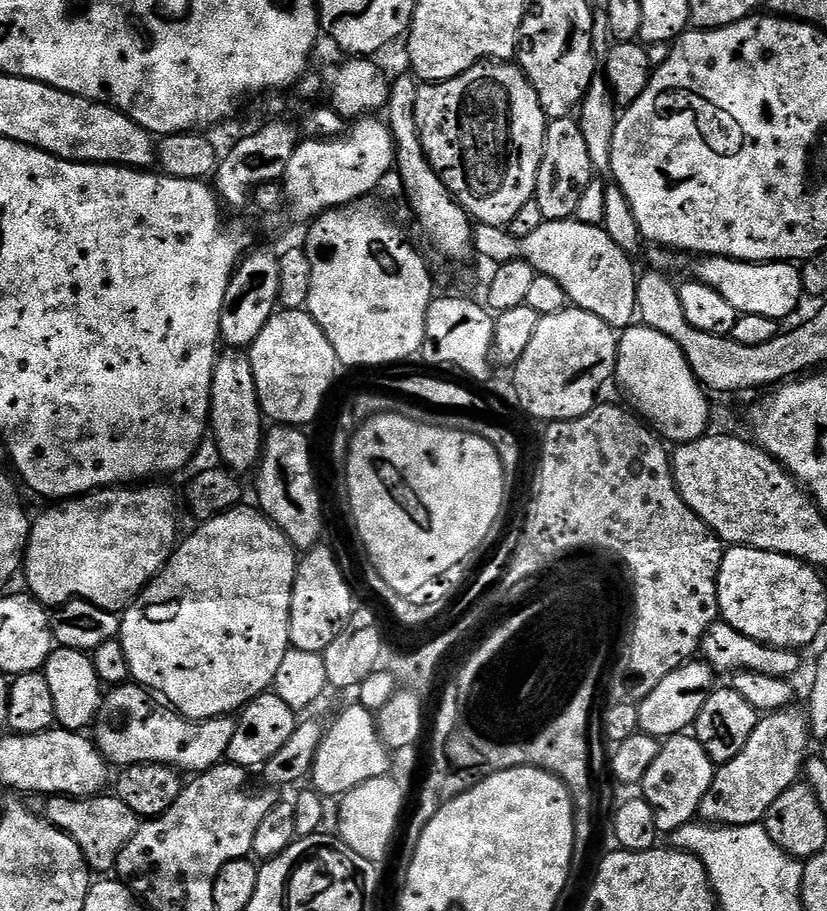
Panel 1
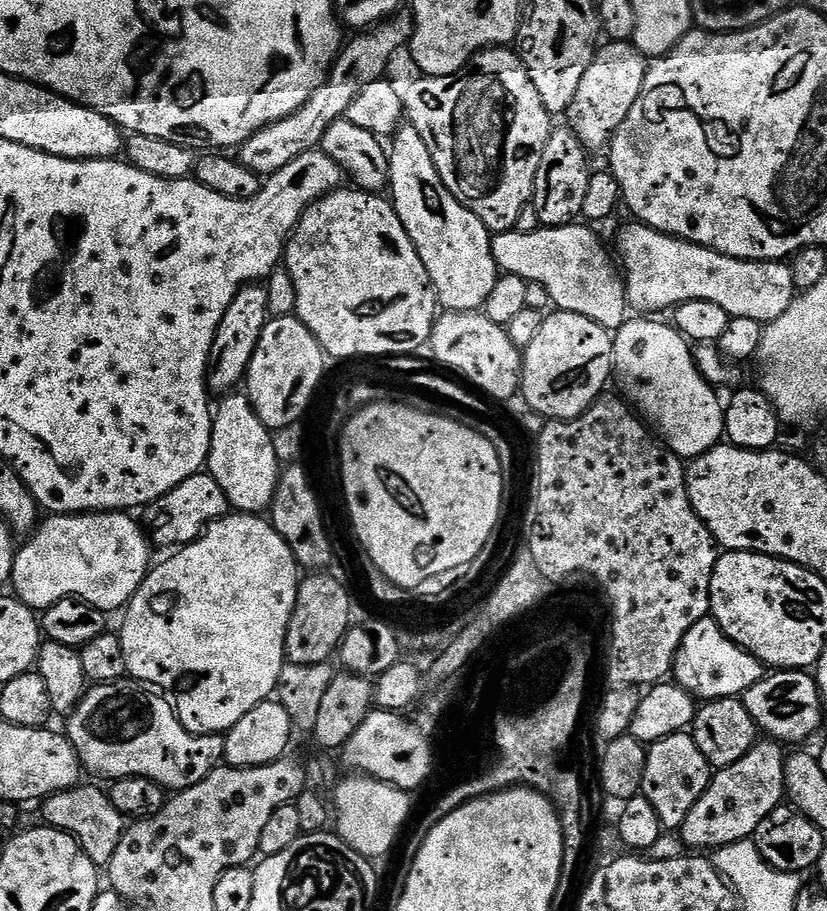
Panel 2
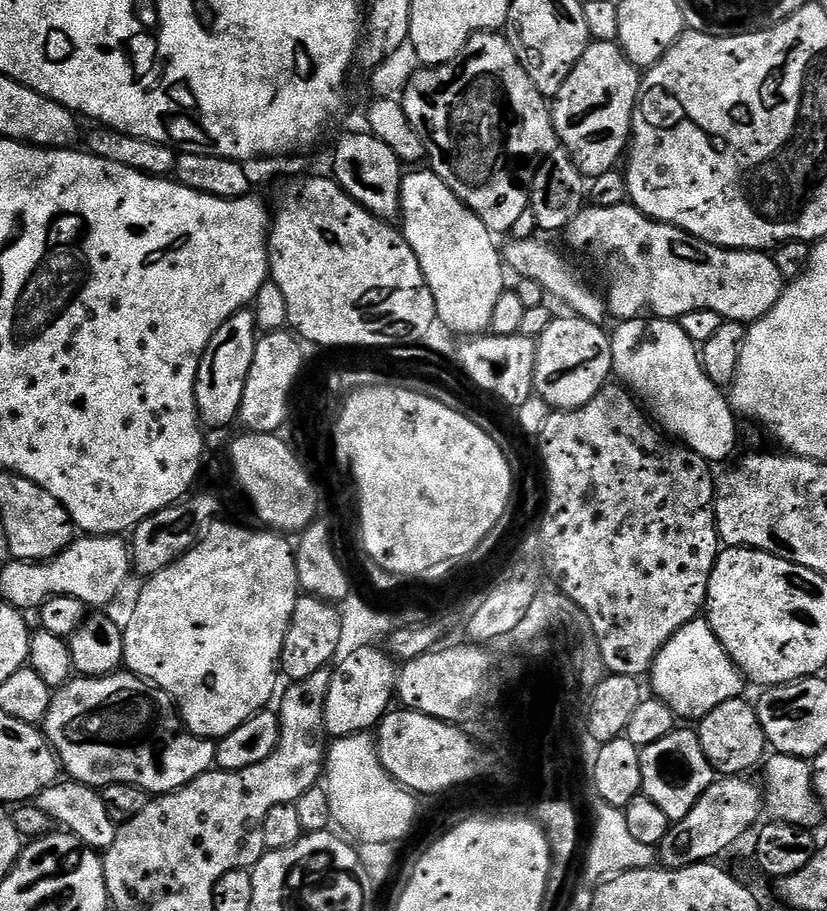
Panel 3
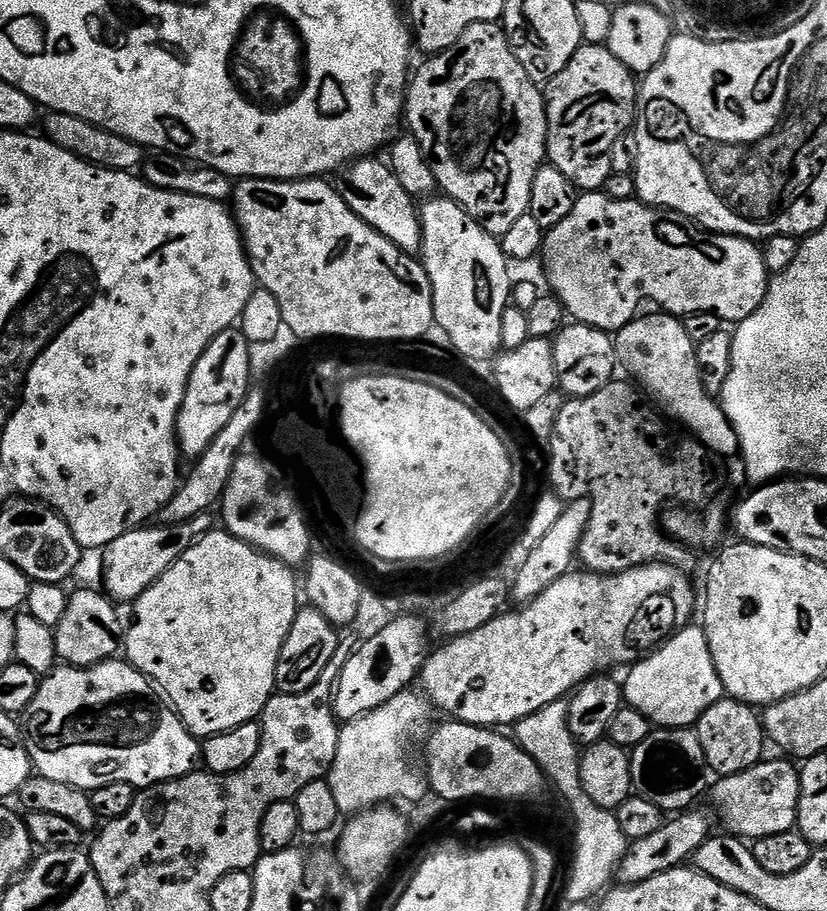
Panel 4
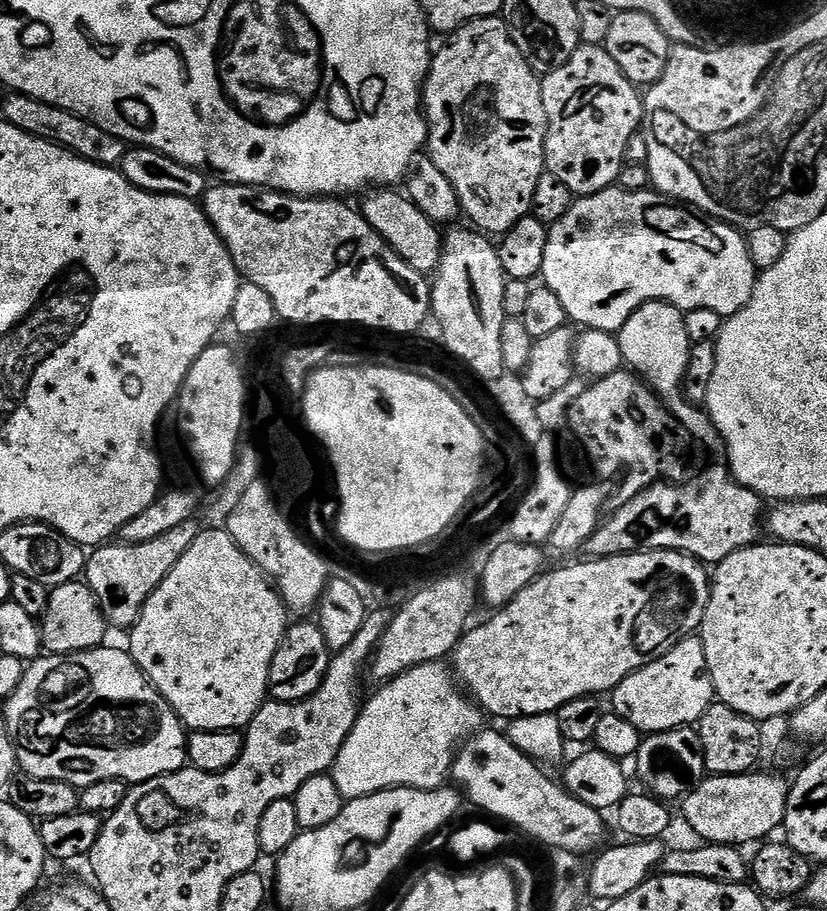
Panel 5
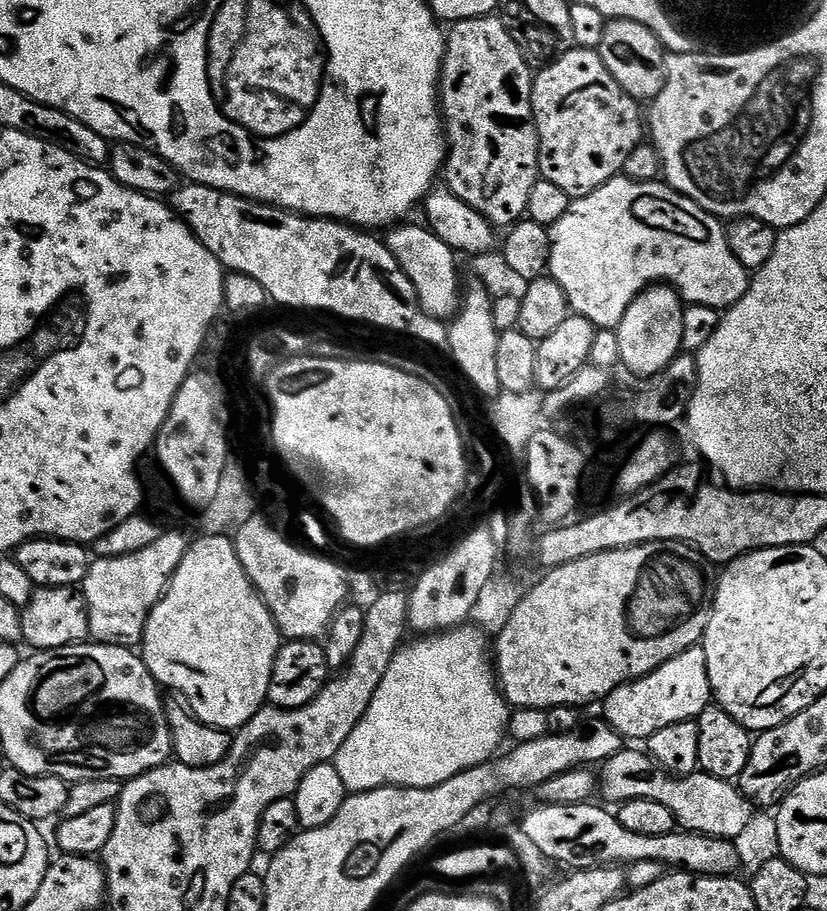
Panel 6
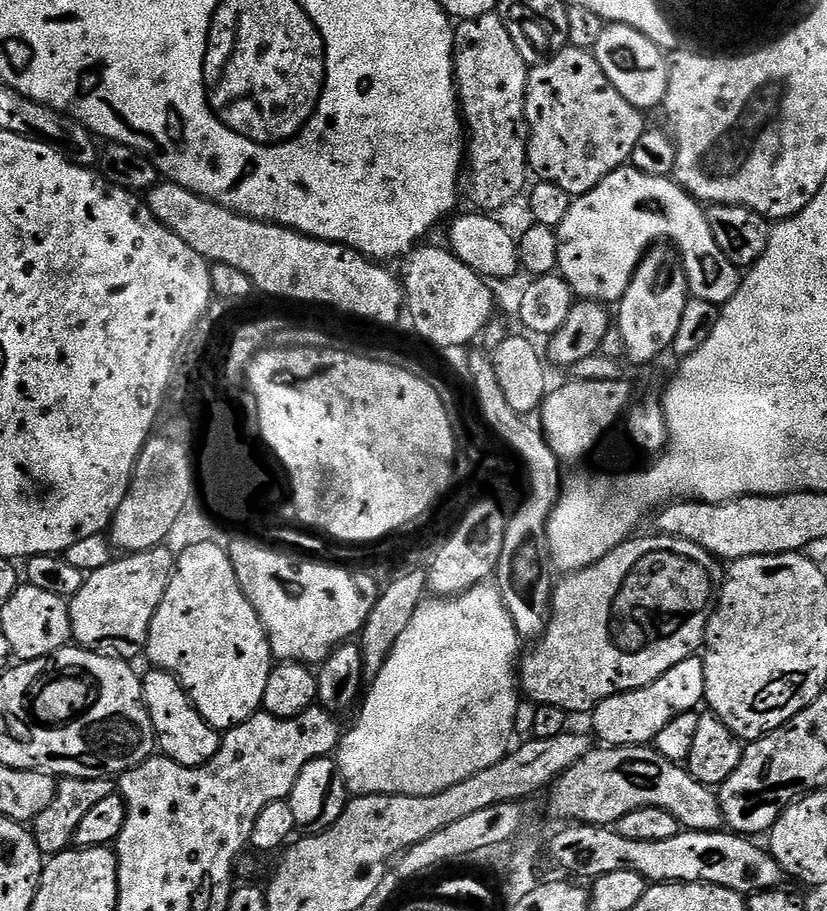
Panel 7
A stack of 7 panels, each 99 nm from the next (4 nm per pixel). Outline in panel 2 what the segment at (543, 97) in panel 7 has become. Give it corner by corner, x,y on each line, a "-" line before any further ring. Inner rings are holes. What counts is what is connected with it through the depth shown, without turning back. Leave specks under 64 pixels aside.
608,42
593,56
582,82
578,82
578,94
570,102
566,113
567,123
585,149
600,148
609,143
616,131
626,122
626,114
634,110
634,102
642,94
644,79
649,70
645,56
631,42

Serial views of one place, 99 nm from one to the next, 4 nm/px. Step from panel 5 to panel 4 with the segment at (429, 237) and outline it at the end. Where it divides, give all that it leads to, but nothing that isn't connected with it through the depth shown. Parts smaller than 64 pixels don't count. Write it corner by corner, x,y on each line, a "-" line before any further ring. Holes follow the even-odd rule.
357,158
347,165
339,173
340,184
338,191
340,196
378,234
382,234
394,246
398,246
401,252
409,254
419,253
422,246
422,222
420,221
420,208
417,201
406,190
402,190
402,182
392,173
391,167
376,158

